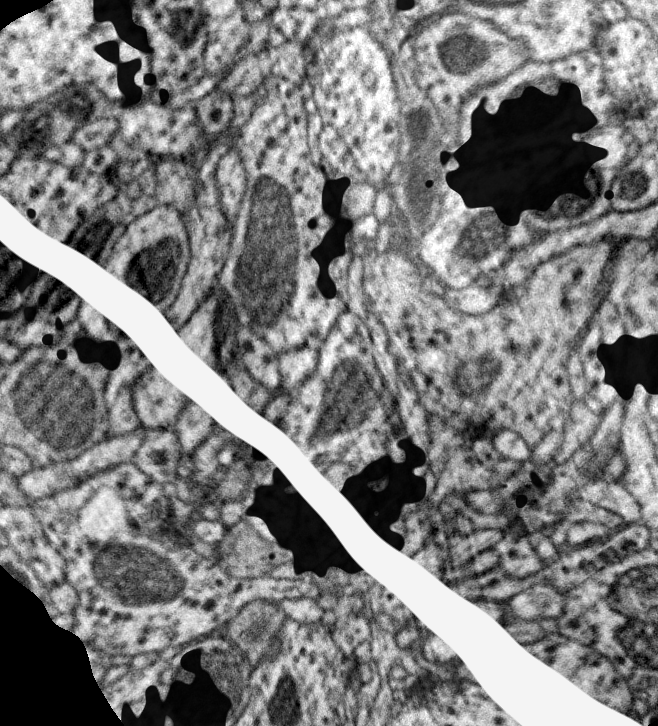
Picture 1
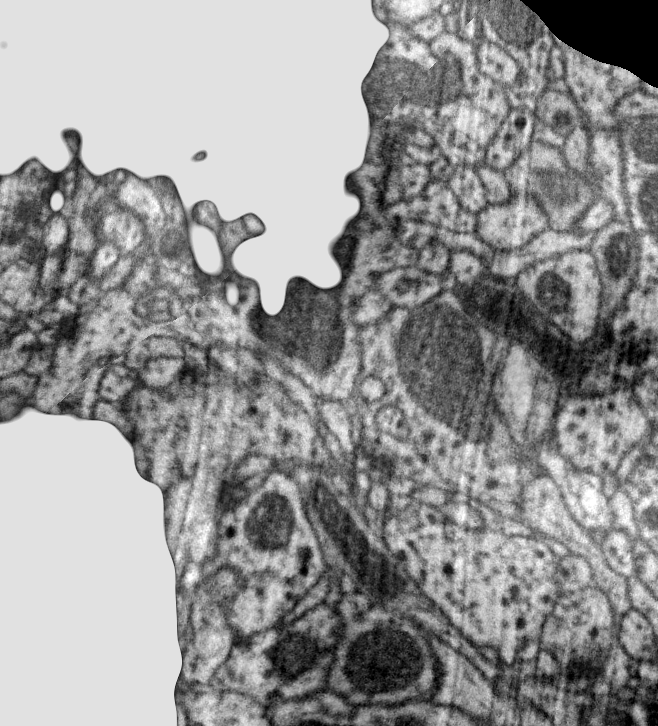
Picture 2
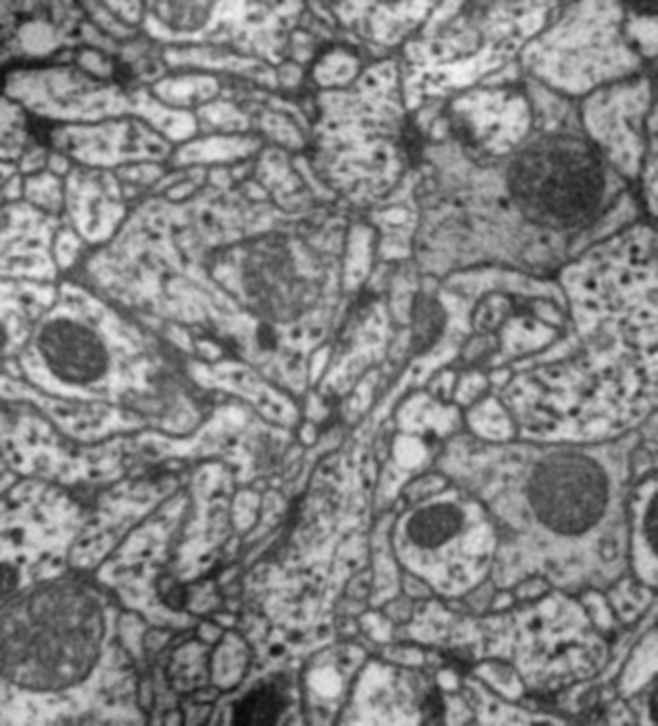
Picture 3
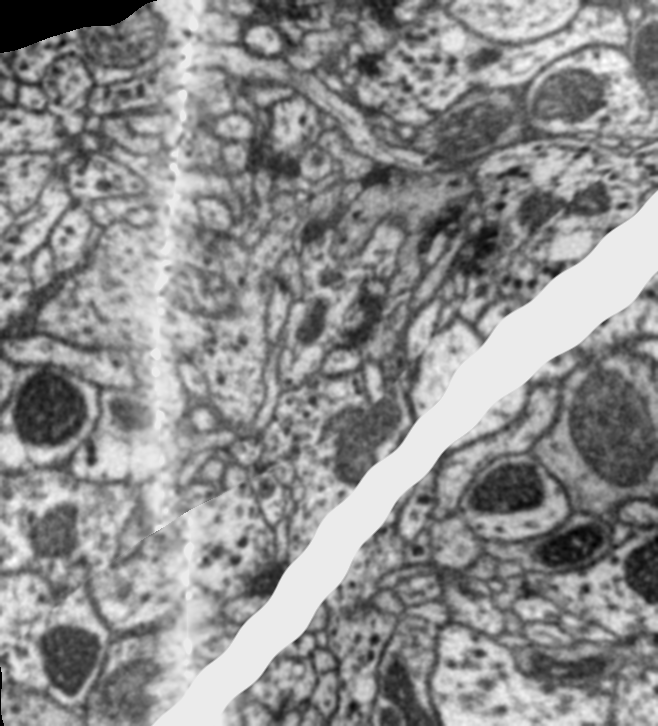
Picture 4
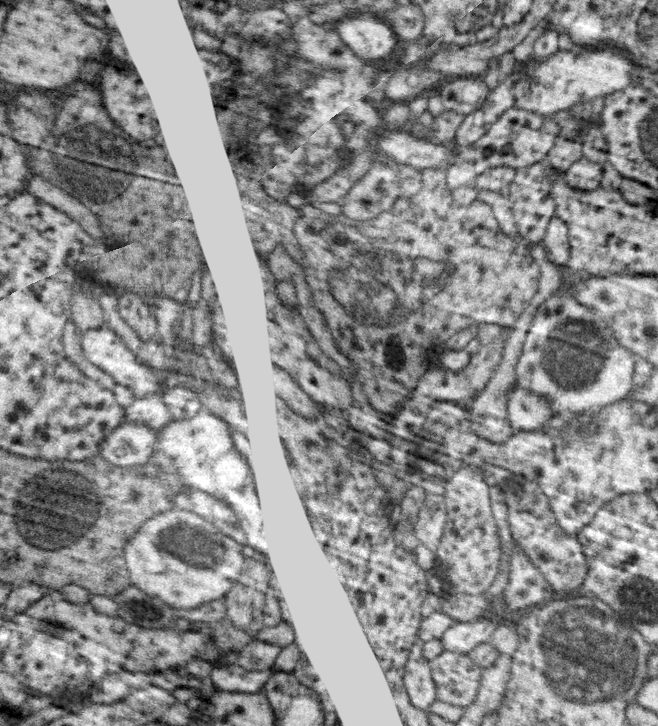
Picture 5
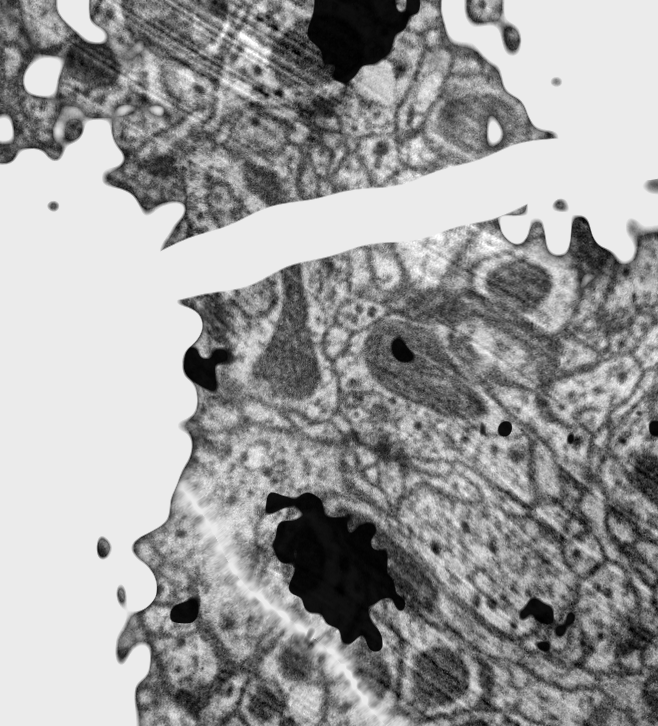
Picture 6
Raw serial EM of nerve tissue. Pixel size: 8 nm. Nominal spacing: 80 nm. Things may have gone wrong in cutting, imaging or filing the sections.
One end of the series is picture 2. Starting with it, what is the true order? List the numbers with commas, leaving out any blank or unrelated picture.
2, 6, 1, 4, 5, 3

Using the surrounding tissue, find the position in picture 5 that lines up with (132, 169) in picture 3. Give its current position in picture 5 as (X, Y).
(503, 170)

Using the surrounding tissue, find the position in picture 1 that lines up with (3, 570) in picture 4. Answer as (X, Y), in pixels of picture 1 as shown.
(577, 54)

